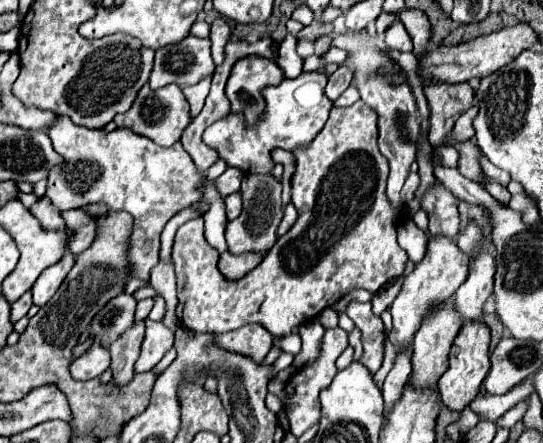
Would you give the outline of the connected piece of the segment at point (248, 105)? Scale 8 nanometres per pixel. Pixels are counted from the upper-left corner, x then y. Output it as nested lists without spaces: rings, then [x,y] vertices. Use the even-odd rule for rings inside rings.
[[[248,55],[240,59],[226,83],[226,95],[232,103],[232,112],[242,111],[248,125],[255,125],[264,112],[265,104],[258,104],[260,91],[268,85],[278,85],[284,71],[274,59]]]

